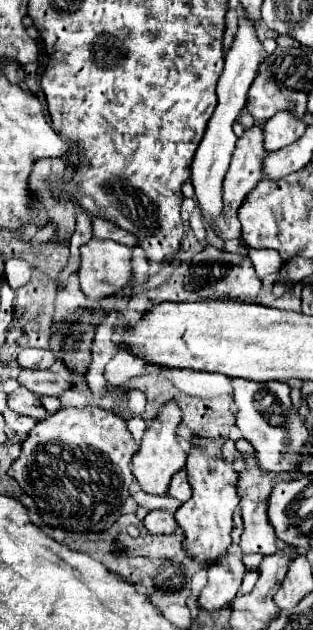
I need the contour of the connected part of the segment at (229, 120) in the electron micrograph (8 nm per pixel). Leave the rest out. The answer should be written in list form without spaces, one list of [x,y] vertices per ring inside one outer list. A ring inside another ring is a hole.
[[[242,16],[240,22],[238,22],[234,42],[232,42],[230,50],[226,52],[224,72],[218,80],[218,88],[216,88],[218,106],[216,106],[216,110],[214,110],[210,122],[208,122],[208,128],[206,128],[202,142],[196,150],[196,158],[192,162],[192,176],[190,176],[194,192],[196,192],[196,202],[198,202],[198,208],[202,212],[204,224],[206,224],[206,230],[214,232],[214,234],[216,234],[216,222],[222,216],[222,210],[224,210],[222,180],[228,172],[232,154],[236,150],[236,134],[232,132],[232,124],[238,120],[240,112],[246,106],[246,94],[248,94],[248,88],[252,84],[252,78],[256,76],[256,70],[258,70],[258,64],[262,62],[262,58],[264,58],[264,46],[262,46],[262,40],[258,38],[256,22],[250,20],[248,16]]]

